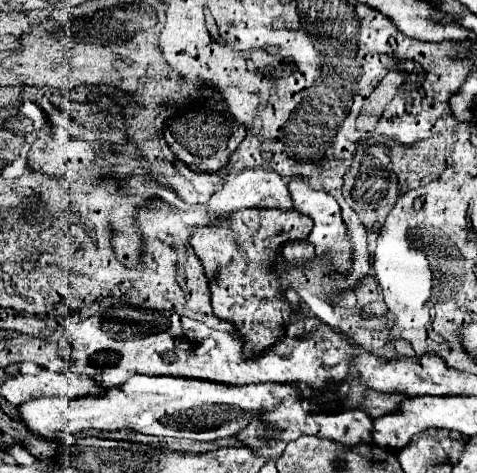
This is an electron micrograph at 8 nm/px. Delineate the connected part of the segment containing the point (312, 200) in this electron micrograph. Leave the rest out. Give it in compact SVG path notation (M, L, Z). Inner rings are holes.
M290 176L286 180L286 186L288 186L290 198L292 198L294 210L298 210L302 214L308 214L314 220L314 228L312 228L312 232L306 240L314 246L316 256L326 256L330 260L332 272L336 272L340 276L348 276L350 268L352 268L352 240L346 234L346 224L342 222L338 202L330 194L326 194L324 190L314 190L304 180L304 176Z

